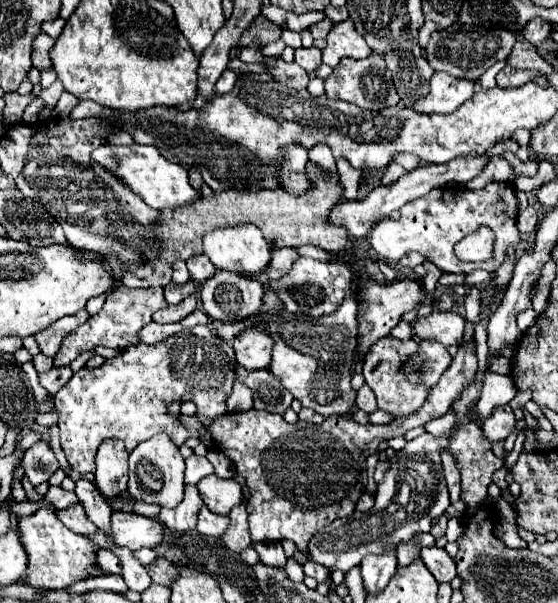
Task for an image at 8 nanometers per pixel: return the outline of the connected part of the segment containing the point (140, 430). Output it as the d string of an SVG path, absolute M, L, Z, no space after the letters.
M197 325L195 329L181 331L171 335L169 339L163 339L155 345L129 345L119 351L117 357L107 359L101 367L97 369L81 369L77 371L67 387L63 387L55 399L57 409L59 409L59 429L61 429L61 447L65 451L65 457L71 465L73 471L77 473L93 473L93 459L95 451L105 439L121 439L127 447L127 451L135 449L137 443L151 439L153 435L167 433L169 439L175 445L181 445L187 437L197 437L199 433L189 433L183 427L179 427L179 417L169 417L167 415L167 405L173 401L185 403L193 401L197 403L199 417L205 423L211 423L219 415L227 413L227 397L231 393L231 387L235 383L235 369L237 369L237 359L235 359L235 349L231 347L229 341L217 337L209 325Z

